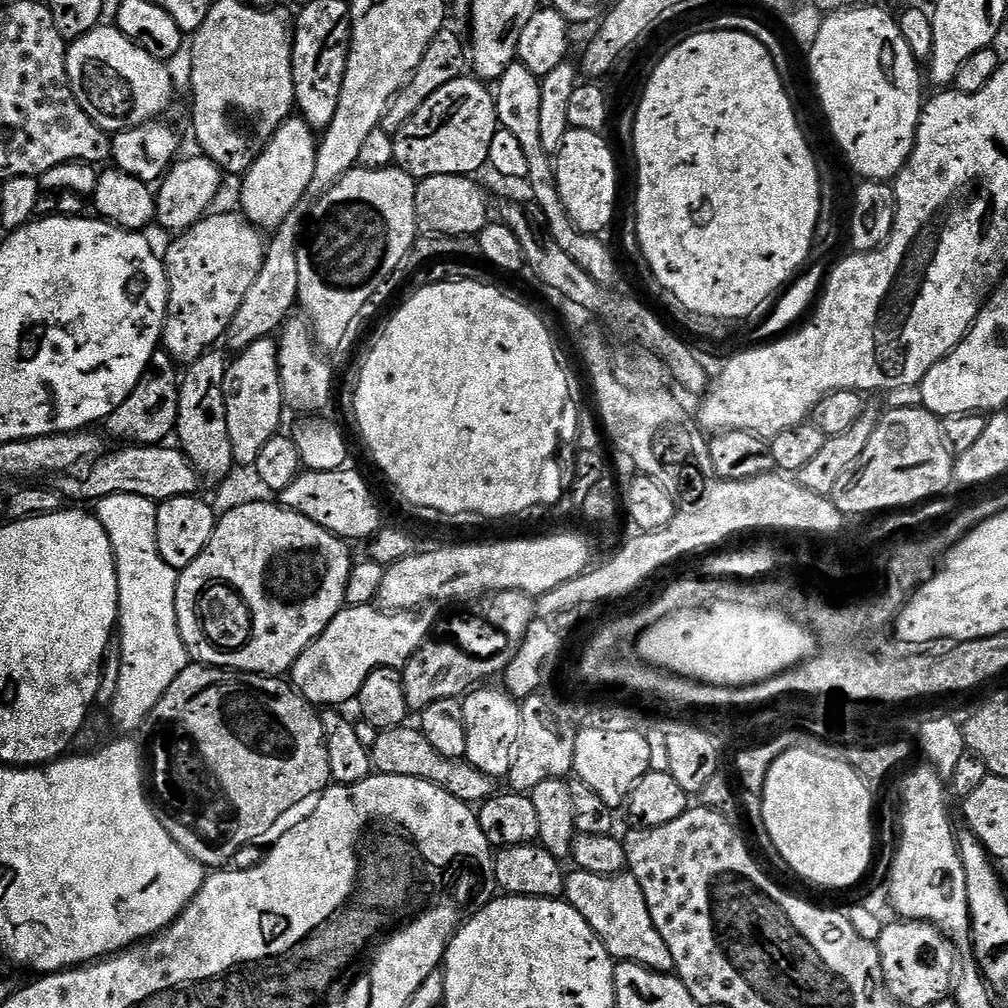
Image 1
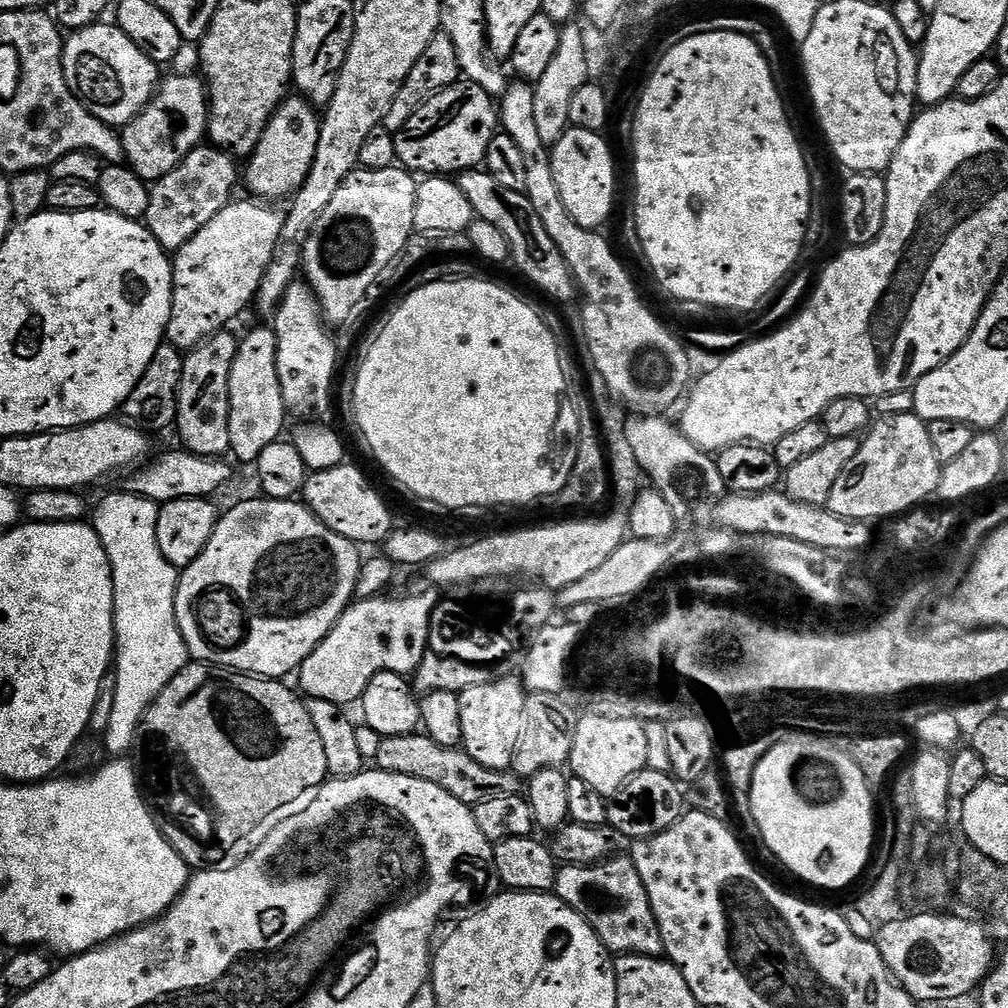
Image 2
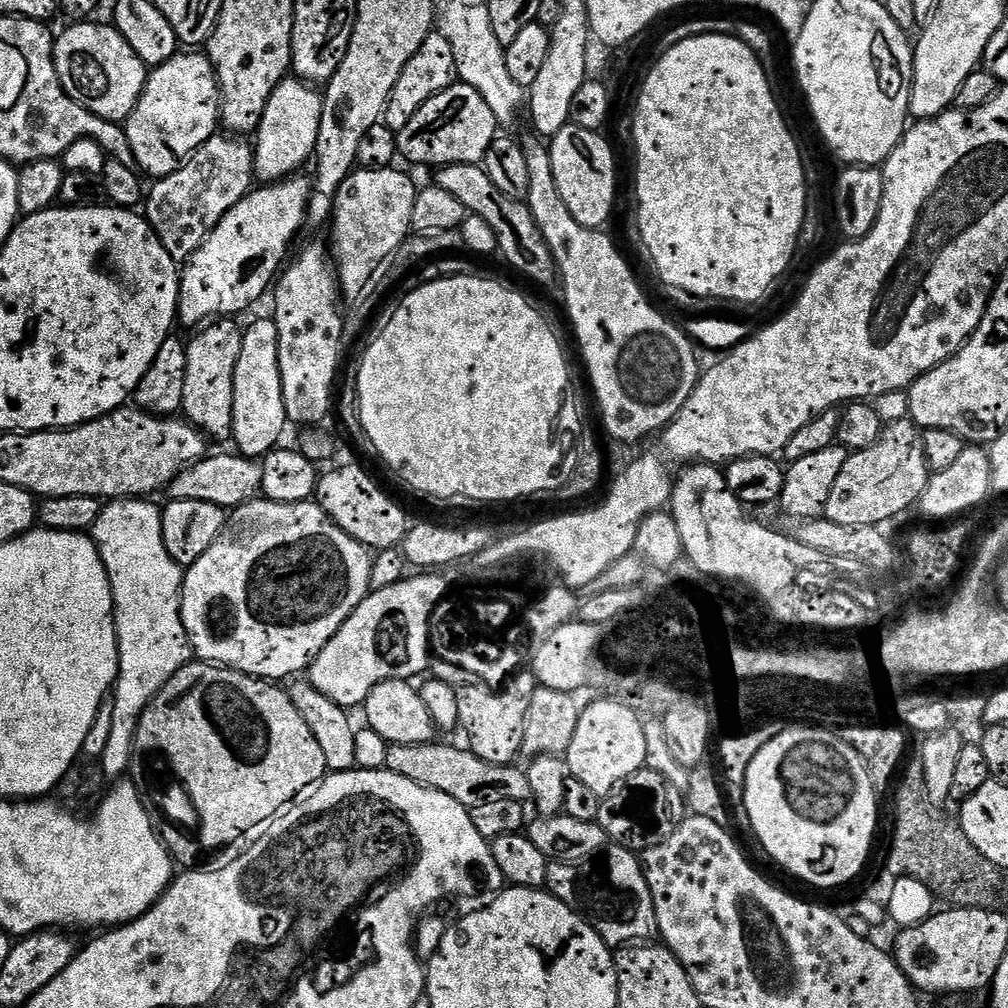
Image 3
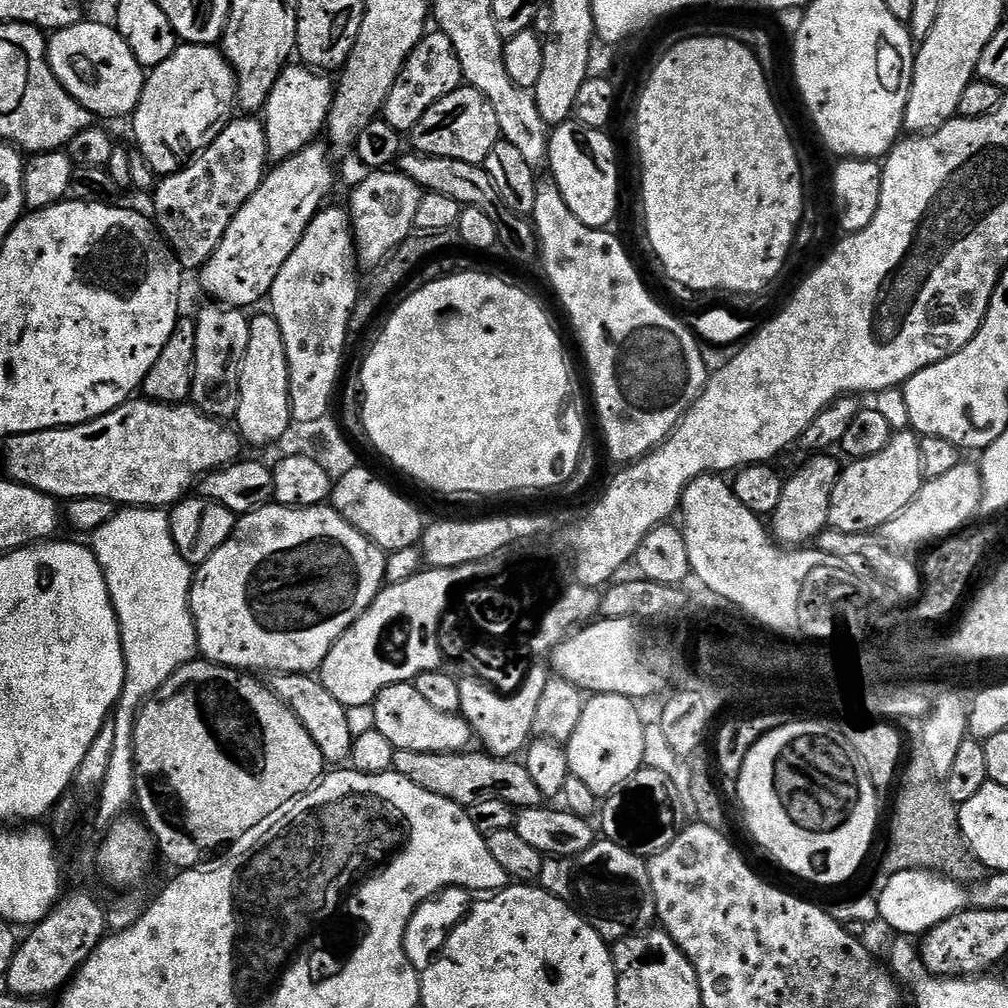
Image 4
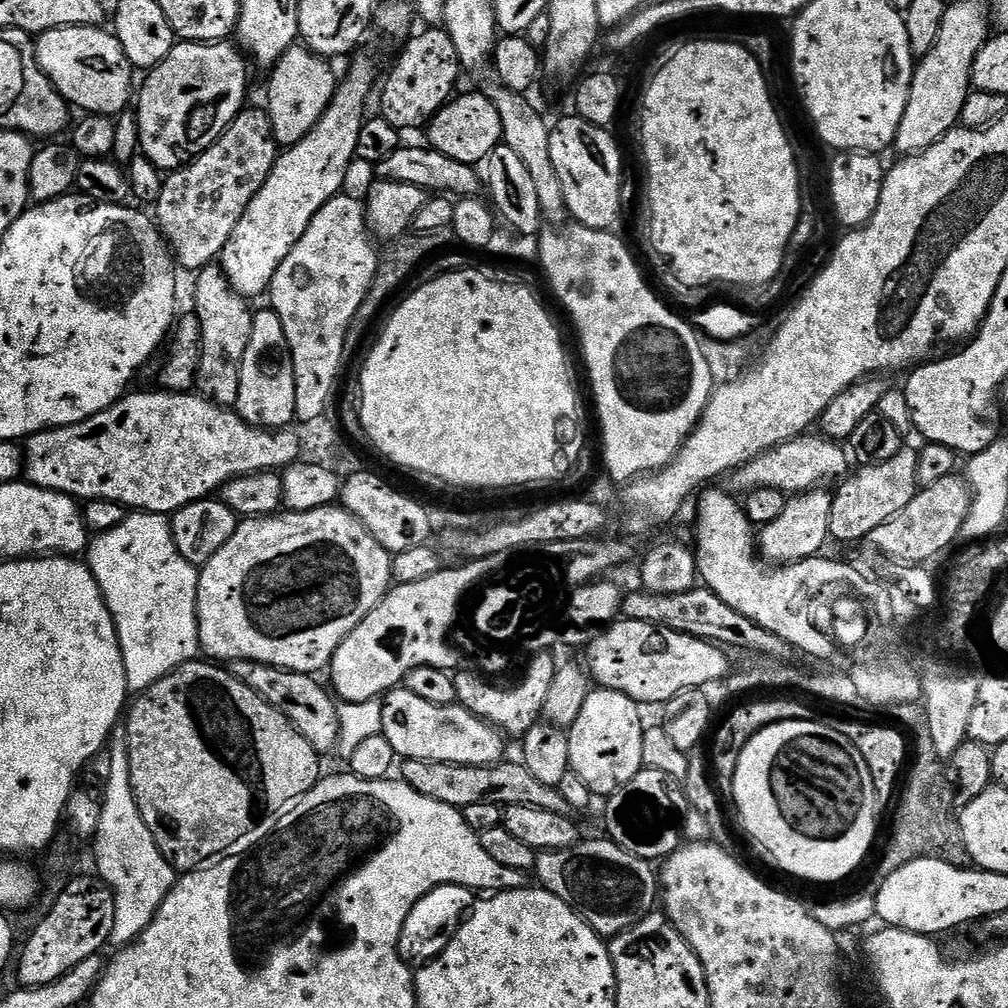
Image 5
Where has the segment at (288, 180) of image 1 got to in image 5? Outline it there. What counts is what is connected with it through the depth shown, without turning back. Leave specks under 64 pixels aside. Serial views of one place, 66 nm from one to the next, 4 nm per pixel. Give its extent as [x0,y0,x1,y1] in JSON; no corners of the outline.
[266,46,338,146]

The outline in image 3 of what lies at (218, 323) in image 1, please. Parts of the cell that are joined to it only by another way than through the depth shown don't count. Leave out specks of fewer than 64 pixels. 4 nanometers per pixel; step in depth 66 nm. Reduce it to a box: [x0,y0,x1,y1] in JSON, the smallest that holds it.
[179,174,312,330]

